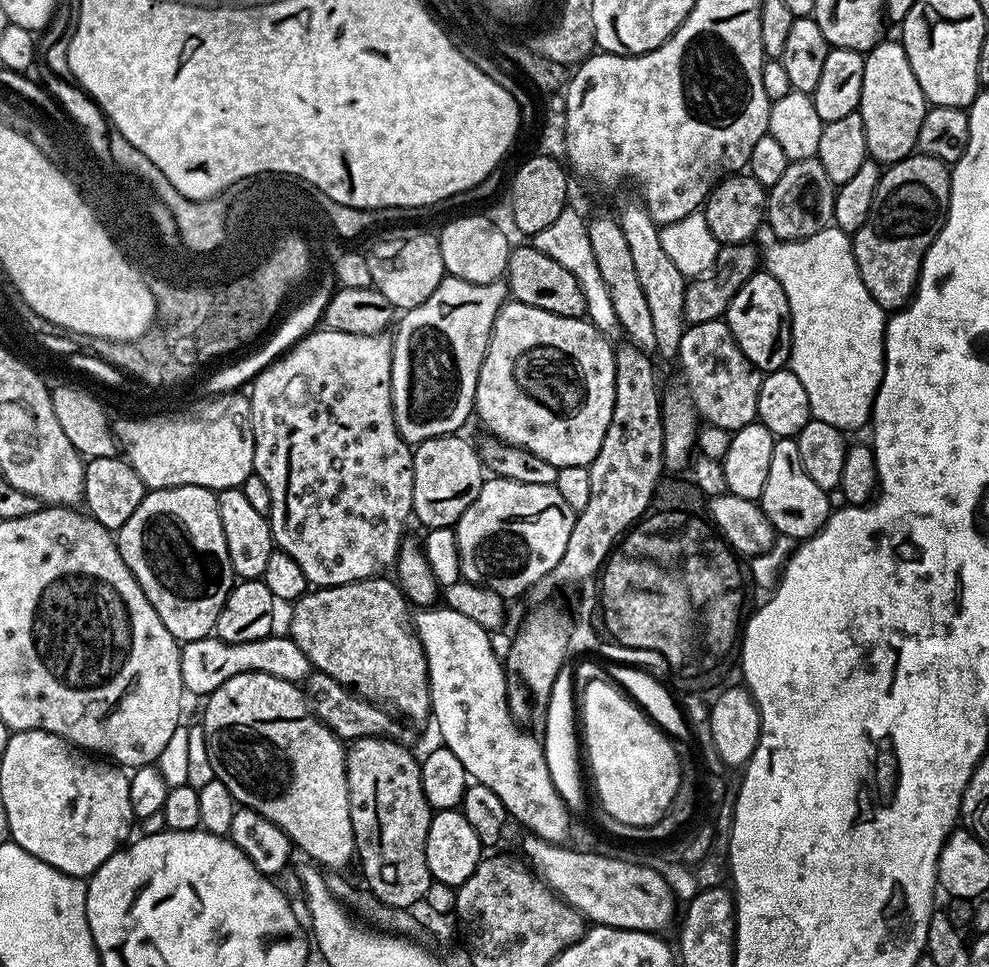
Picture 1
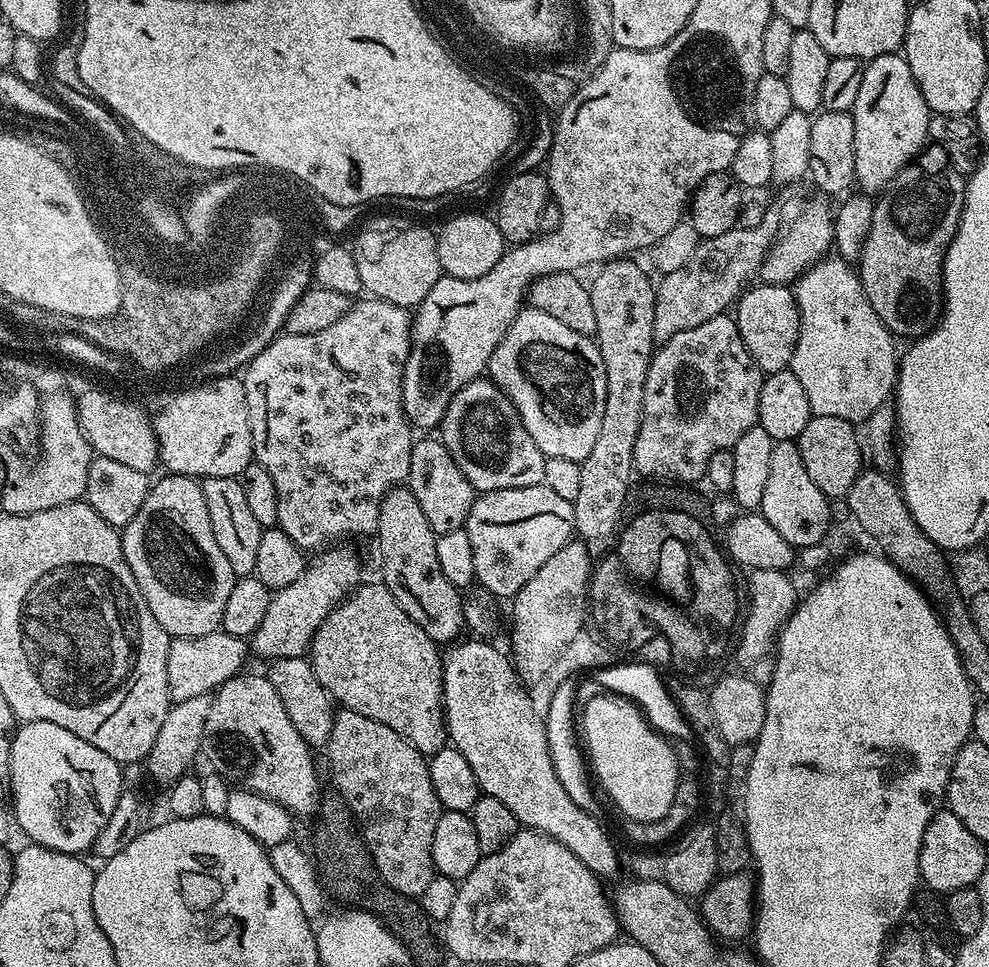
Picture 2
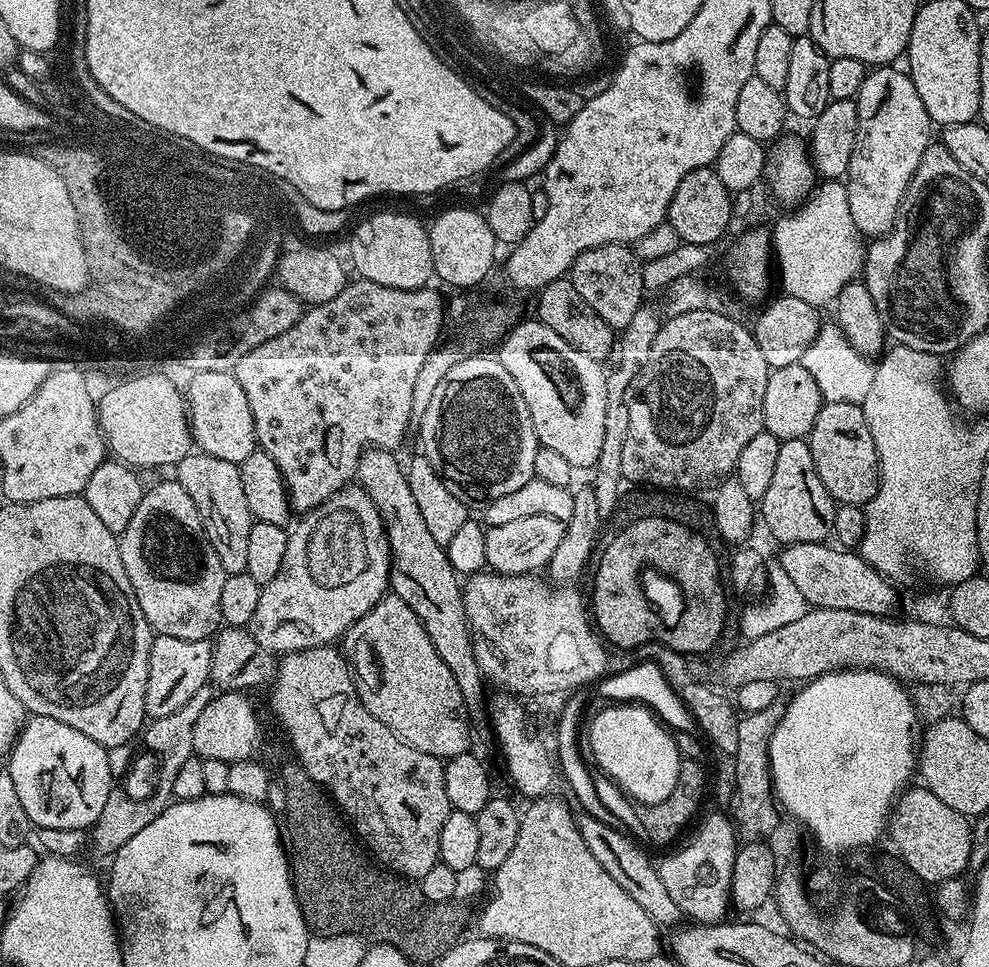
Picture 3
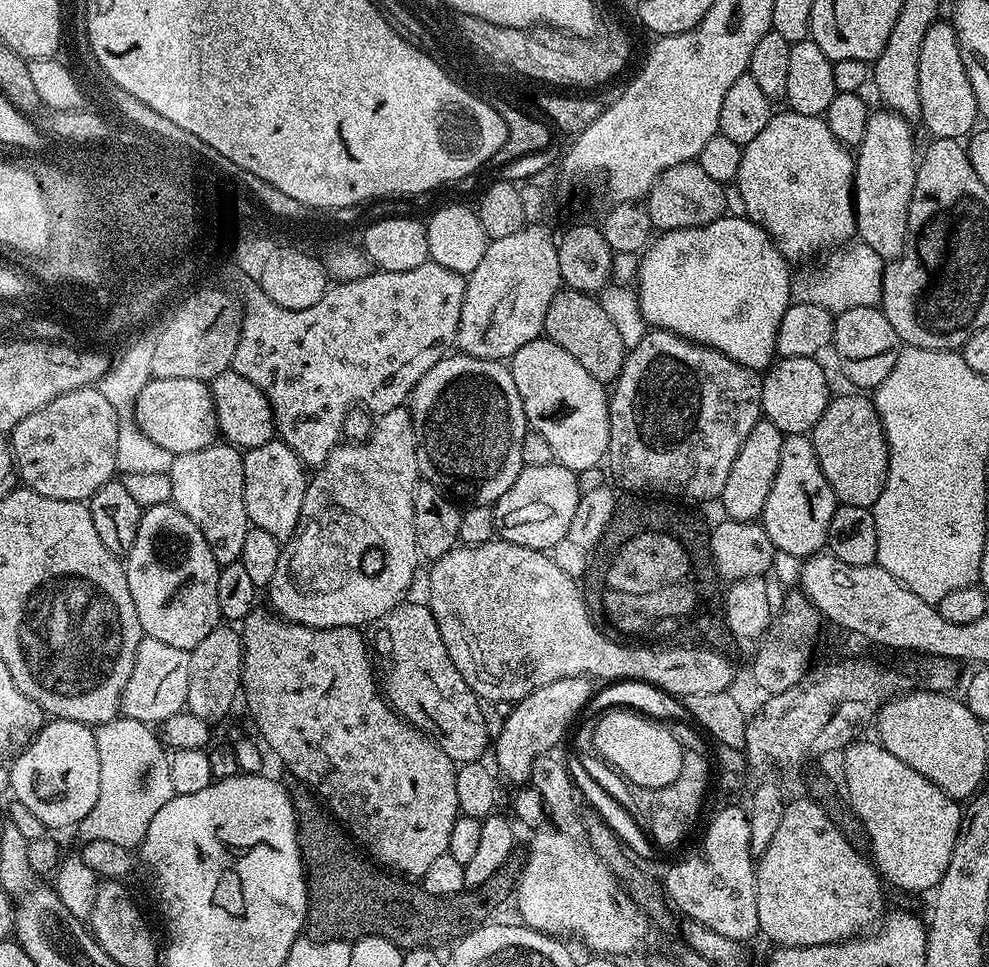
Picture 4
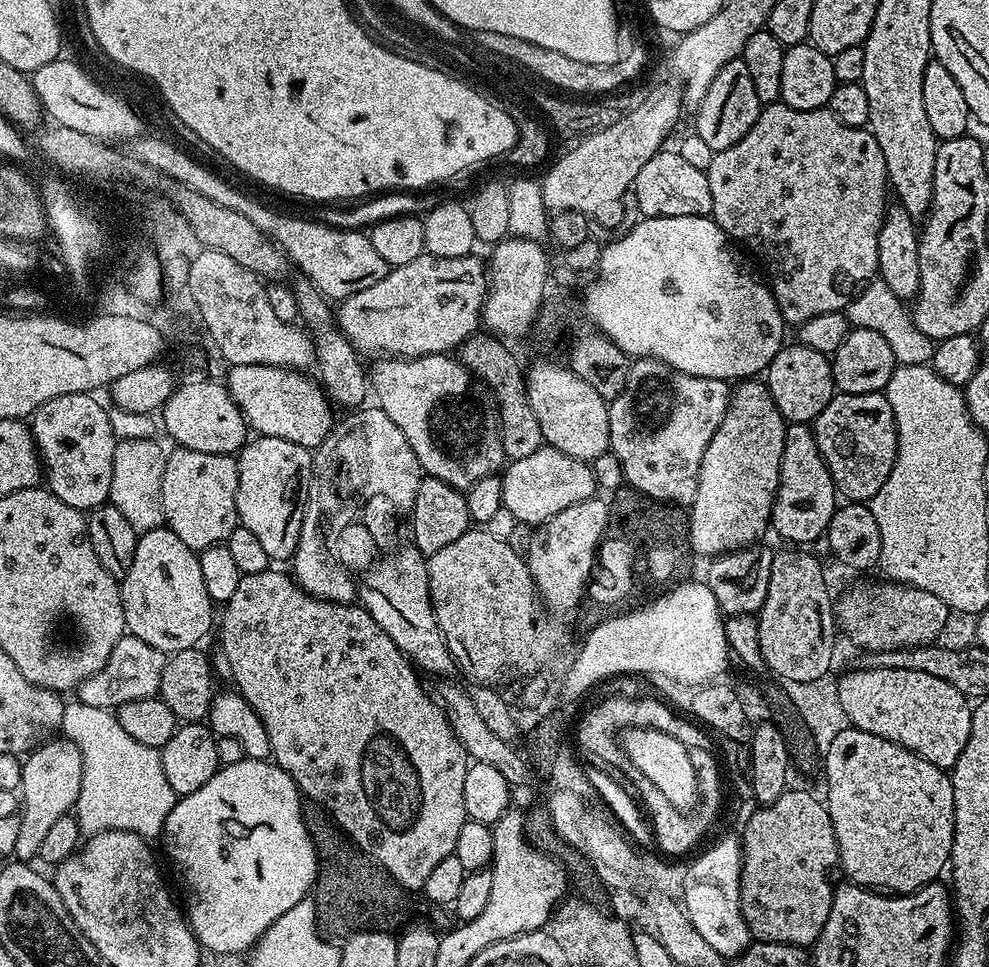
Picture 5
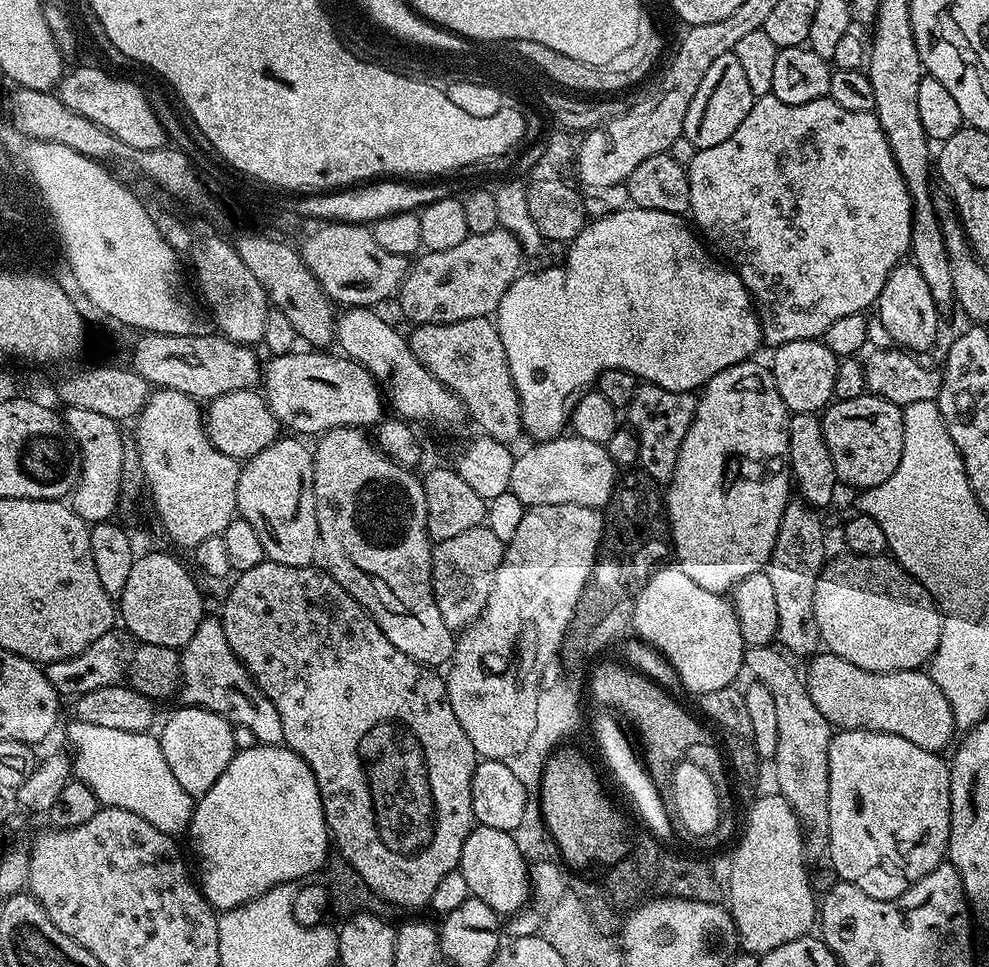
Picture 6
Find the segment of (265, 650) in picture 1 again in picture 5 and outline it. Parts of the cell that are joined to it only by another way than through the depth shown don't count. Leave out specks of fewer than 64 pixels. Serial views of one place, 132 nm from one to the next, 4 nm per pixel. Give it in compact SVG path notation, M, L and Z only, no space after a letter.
M125 634L111 650L110 657L102 670L77 688L77 701L98 709L115 710L126 702L155 696L159 693L162 670L166 660L167 655L164 652L154 650L137 636Z

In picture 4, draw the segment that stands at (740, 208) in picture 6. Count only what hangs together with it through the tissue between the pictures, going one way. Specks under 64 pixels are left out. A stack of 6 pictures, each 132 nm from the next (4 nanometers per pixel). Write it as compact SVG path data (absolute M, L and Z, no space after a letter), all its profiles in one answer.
M783 111L772 115L758 138L743 145L742 166L738 166L734 188L740 191L743 215L766 230L774 246L778 246L788 261L796 262L810 259L815 252L823 253L833 246L843 245L856 236L856 162L849 145L834 138L823 116Z

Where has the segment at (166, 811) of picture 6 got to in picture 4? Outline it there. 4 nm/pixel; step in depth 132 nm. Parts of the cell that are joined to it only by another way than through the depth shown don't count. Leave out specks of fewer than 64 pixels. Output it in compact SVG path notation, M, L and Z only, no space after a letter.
M121 714L115 720L95 725L94 731L98 746L98 802L94 802L94 810L80 820L78 831L81 841L101 840L114 842L116 848L139 849L146 838L146 830L150 830L150 822L154 822L154 814L158 814L158 810L162 810L162 806L166 806L174 795L170 786L169 753L149 725Z

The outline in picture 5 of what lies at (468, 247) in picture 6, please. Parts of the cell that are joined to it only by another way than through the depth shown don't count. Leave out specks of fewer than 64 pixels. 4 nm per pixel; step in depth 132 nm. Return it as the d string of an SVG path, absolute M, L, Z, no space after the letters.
M427 254L414 258L414 262L406 262L406 266L398 266L397 268L389 267L388 273L381 281L375 282L372 286L360 290L348 296L344 300L339 301L338 311L335 313L334 319L344 332L344 337L352 343L361 357L368 358L375 348L381 348L381 353L387 354L392 358L411 358L414 356L438 356L441 354L451 353L453 350L459 349L460 345L473 335L481 327L482 313L484 311L484 299L488 293L488 269L485 261L478 258L479 255L463 256L462 258L438 258L437 256L429 256Z

